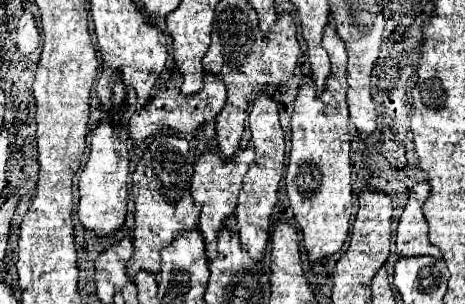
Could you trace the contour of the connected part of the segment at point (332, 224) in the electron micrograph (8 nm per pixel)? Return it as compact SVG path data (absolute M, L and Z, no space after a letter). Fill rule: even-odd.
M327 26L323 32L323 48L327 50L331 70L321 96L315 94L315 86L309 80L299 90L295 110L291 116L291 152L285 174L287 196L295 214L295 220L303 232L303 244L309 262L315 264L335 252L339 252L349 234L351 222L351 166L349 166L349 142L351 124L347 110L347 50L337 32Z

